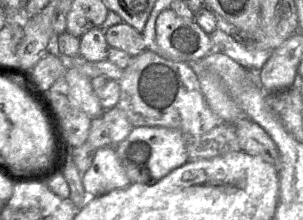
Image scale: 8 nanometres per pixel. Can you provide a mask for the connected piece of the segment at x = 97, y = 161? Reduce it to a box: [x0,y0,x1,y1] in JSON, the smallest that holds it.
[82,146,131,197]

